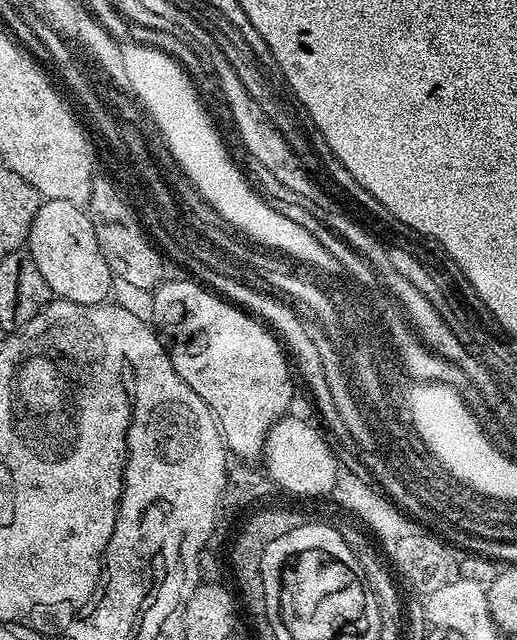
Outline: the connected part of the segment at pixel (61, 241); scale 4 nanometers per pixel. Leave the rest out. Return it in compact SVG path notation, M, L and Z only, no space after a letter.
M45 199L32 220L26 246L32 260L36 260L36 268L40 268L40 276L44 276L51 295L89 306L111 297L112 275L100 252L94 225L81 206L68 200Z

